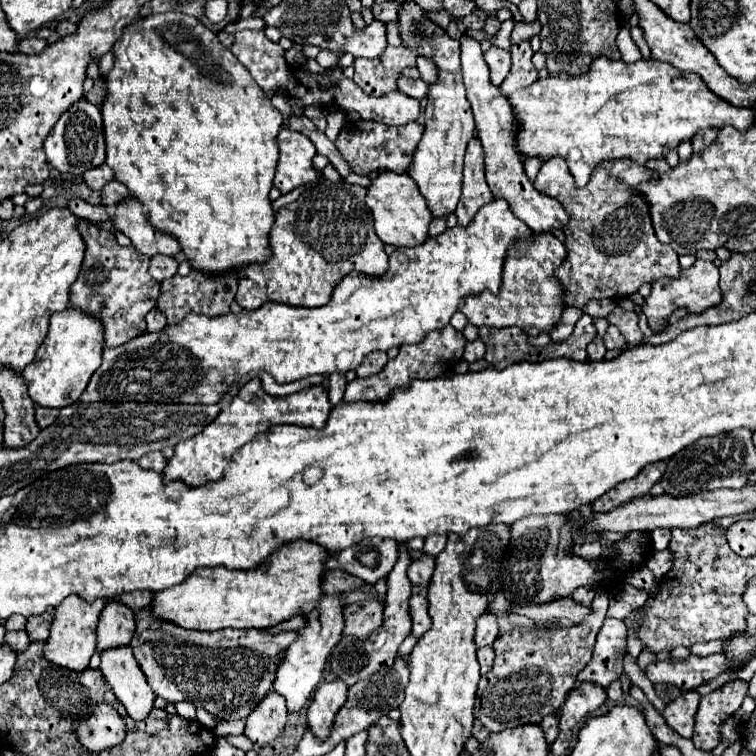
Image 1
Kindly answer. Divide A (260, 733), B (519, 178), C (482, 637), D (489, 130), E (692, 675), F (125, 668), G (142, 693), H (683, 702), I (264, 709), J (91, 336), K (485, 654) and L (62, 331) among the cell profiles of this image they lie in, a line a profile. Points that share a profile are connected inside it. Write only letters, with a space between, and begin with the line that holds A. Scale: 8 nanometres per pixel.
A I
B D
C
E
F G
H
J L
K

